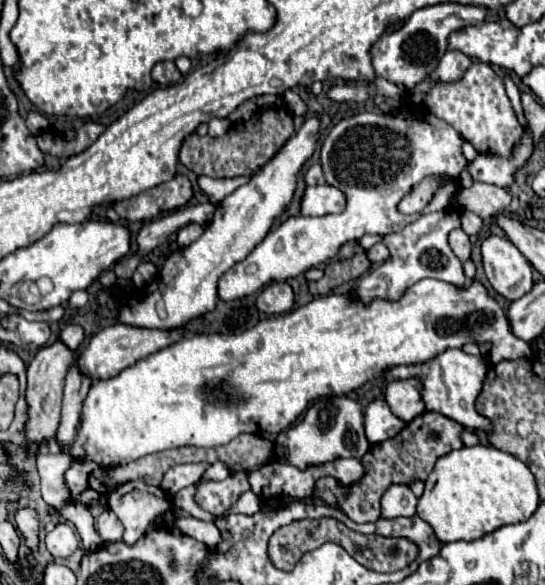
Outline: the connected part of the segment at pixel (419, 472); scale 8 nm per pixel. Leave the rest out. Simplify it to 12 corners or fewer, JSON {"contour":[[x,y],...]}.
{"contour":[[423,412],[363,456],[349,496],[331,478],[317,496],[355,522],[379,518],[393,482],[425,480],[463,446],[463,426]]}

